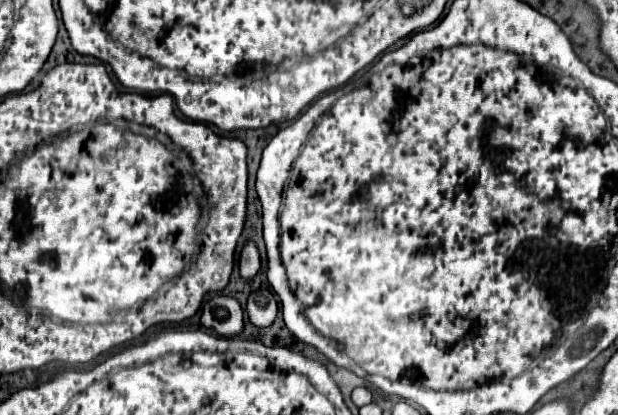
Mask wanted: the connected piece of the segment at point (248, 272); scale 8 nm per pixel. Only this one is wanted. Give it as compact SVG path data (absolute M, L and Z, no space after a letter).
M246 243L244 245L238 265L240 265L242 279L246 279L248 283L252 283L254 277L256 277L256 273L260 271L260 255L258 255L258 249L256 249L254 243Z

